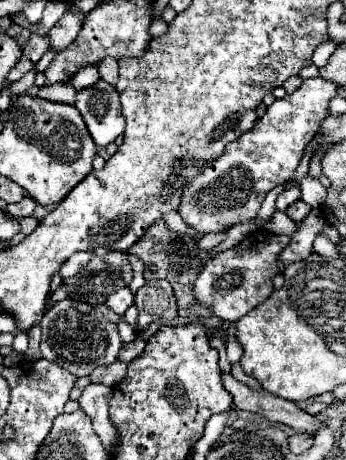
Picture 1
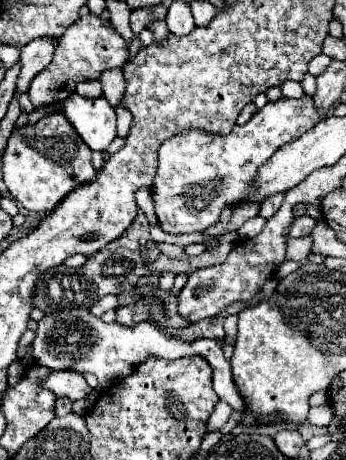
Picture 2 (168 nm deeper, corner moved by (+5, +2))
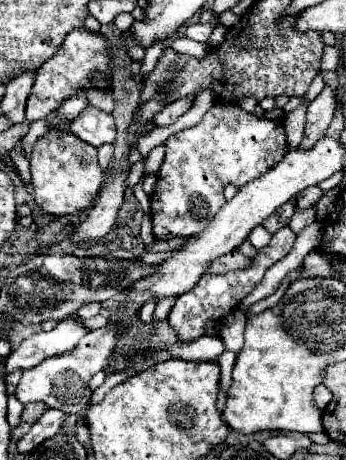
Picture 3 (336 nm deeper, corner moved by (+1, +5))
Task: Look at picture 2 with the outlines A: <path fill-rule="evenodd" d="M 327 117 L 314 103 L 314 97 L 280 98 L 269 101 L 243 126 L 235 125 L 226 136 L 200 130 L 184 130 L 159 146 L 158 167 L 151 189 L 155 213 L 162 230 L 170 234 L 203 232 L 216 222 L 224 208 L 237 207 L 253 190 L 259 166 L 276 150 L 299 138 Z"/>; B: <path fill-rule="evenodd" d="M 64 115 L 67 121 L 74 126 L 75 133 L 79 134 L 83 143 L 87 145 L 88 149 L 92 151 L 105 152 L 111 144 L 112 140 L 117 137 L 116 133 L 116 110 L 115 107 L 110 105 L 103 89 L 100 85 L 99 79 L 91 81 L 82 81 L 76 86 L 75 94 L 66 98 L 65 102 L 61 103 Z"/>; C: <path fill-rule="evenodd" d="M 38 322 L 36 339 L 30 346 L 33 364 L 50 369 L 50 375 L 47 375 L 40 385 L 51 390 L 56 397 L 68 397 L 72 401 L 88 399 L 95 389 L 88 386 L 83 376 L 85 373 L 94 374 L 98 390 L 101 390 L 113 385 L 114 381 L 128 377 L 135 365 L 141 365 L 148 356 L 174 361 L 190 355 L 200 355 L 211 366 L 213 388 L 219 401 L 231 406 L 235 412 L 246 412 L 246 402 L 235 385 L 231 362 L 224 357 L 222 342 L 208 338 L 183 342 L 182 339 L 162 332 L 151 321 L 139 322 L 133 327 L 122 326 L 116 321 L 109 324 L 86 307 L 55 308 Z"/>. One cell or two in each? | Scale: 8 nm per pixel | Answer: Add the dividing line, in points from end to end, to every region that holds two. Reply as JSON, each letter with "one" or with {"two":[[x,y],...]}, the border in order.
{"A":"one","B":{"two":[[75,93],[86,97],[102,95]]},"C":{"two":[[51,372],[53,370],[71,369],[82,375]]}}

